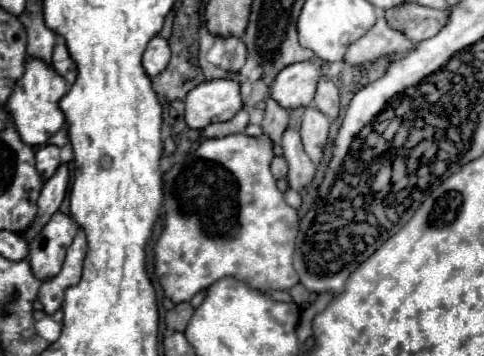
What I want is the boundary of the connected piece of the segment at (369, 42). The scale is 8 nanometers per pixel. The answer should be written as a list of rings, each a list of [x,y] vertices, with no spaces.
[[[379,18],[365,36],[355,40],[347,48],[345,62],[347,64],[365,64],[365,62],[373,62],[379,56],[403,54],[403,52],[407,52],[407,48],[413,48],[413,42],[403,40],[403,36],[399,36],[399,32],[391,32],[391,28],[387,28],[387,22],[383,18]]]

